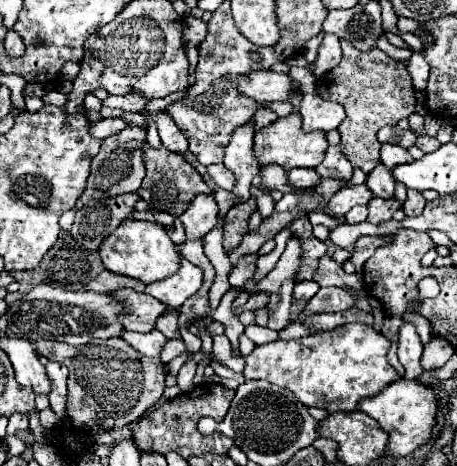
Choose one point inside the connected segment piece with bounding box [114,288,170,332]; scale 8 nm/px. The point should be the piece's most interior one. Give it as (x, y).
(143, 311)

